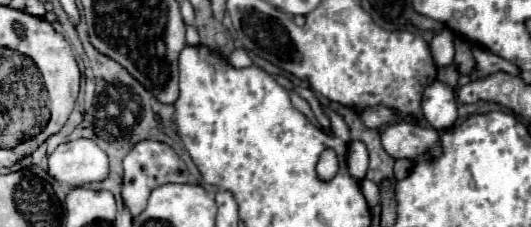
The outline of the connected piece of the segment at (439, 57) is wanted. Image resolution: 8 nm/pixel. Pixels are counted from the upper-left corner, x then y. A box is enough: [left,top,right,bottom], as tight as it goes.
[430,30,455,66]

